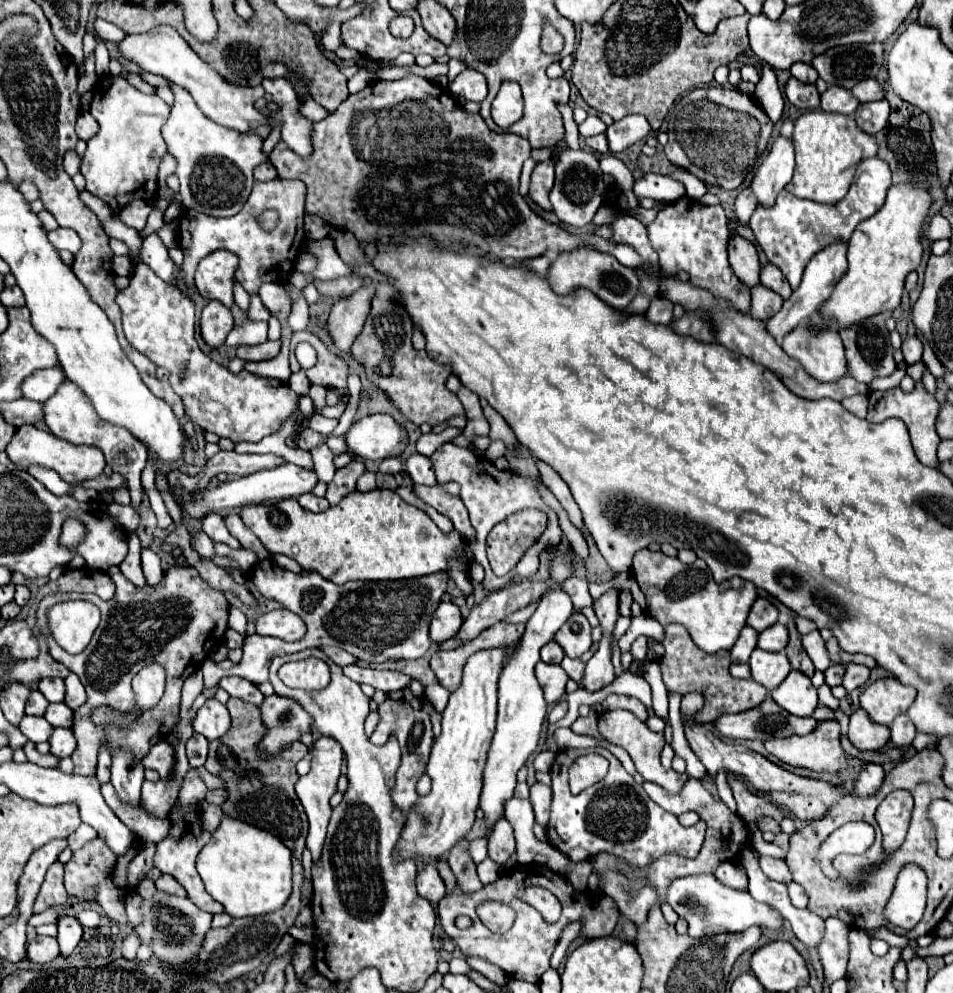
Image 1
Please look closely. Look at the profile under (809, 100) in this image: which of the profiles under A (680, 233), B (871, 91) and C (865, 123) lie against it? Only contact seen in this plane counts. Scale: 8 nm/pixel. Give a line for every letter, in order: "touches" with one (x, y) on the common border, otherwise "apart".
A: apart
B: apart
C: apart

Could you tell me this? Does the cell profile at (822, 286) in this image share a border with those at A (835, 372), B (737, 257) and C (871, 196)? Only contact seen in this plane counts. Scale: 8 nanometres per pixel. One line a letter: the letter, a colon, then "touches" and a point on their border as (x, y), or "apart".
A: touches (794, 328)
B: apart
C: touches (813, 256)

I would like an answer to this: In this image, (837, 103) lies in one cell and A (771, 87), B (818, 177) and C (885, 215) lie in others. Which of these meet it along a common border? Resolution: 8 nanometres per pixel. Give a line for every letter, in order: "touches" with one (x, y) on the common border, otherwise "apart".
A: apart
B: touches (836, 112)
C: apart

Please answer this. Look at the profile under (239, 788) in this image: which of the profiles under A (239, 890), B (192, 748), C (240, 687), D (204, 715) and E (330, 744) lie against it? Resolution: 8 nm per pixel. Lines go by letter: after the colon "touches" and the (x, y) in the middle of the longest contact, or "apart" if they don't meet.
A: touches (274, 836)
B: touches (207, 753)
C: touches (245, 701)
D: touches (229, 726)
E: touches (303, 809)

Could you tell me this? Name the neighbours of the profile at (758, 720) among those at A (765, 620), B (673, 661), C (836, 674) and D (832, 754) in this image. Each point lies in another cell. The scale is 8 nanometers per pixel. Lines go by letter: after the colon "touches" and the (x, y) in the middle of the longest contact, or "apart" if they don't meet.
A: apart
B: touches (740, 712)
C: apart
D: touches (792, 734)

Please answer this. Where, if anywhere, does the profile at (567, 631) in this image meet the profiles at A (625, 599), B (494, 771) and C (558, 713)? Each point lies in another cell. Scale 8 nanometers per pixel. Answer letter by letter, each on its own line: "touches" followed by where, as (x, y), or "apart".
A: apart
B: touches (562, 625)
C: apart

